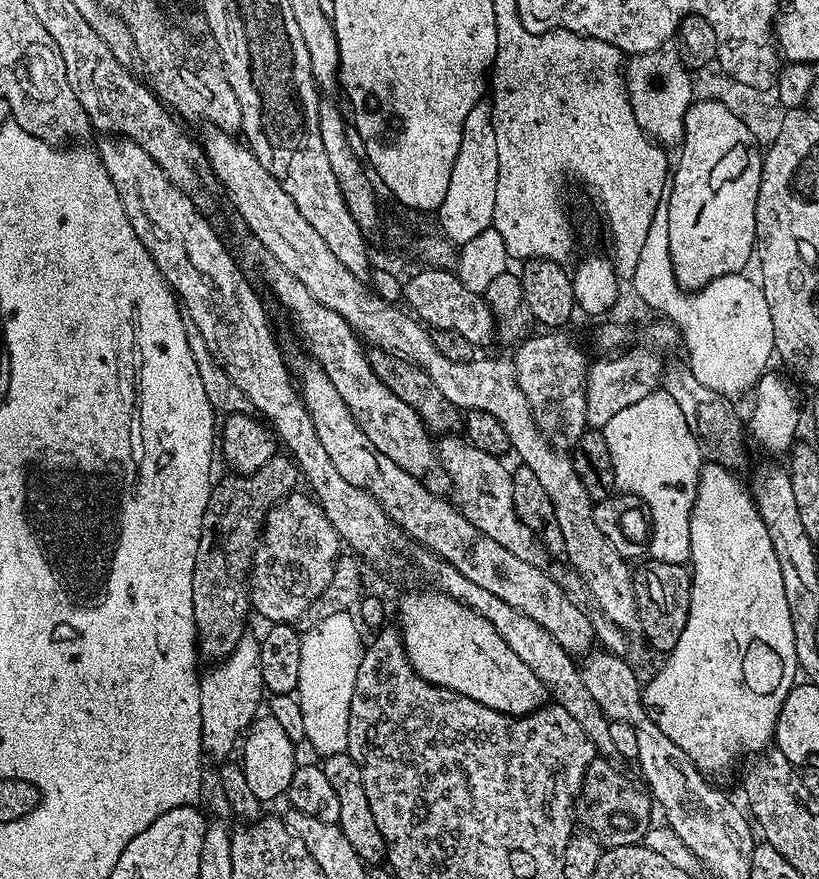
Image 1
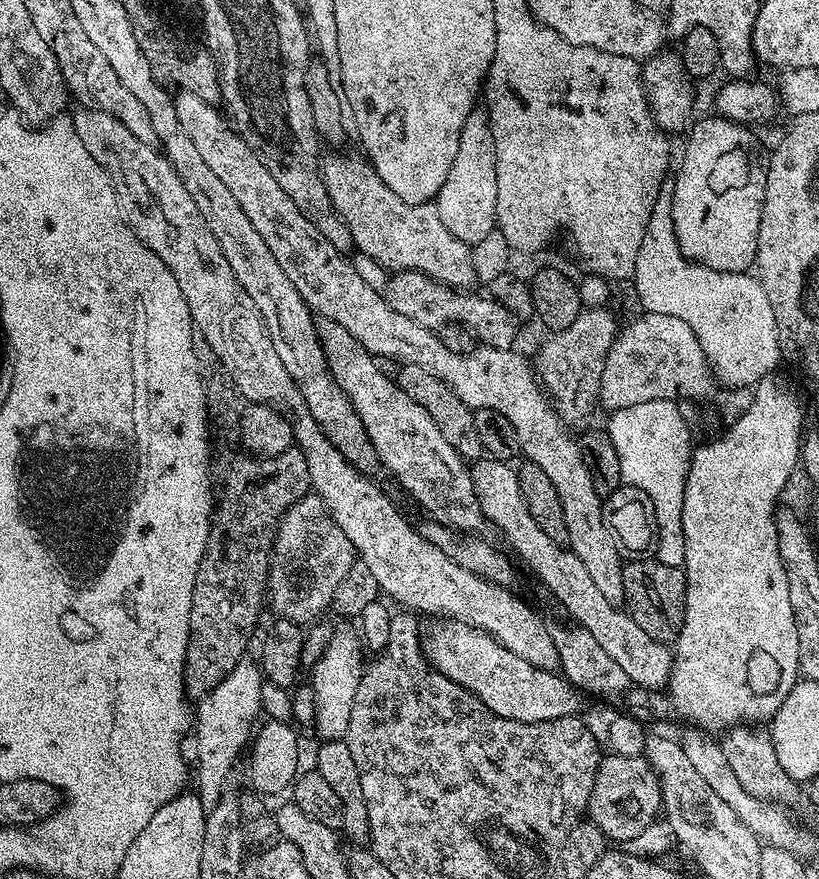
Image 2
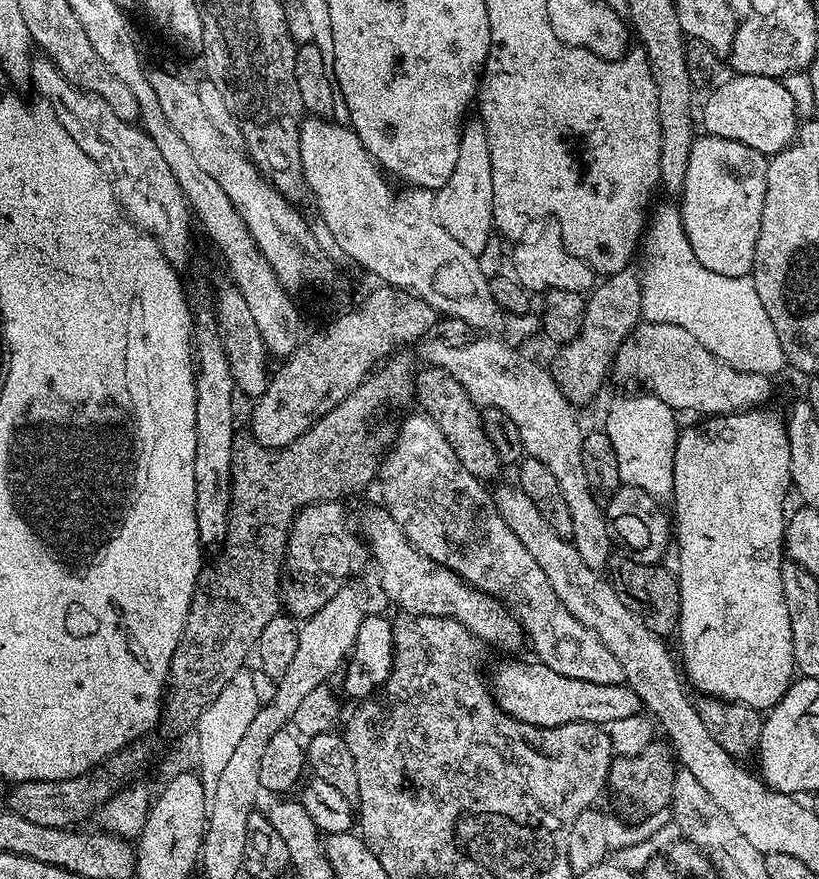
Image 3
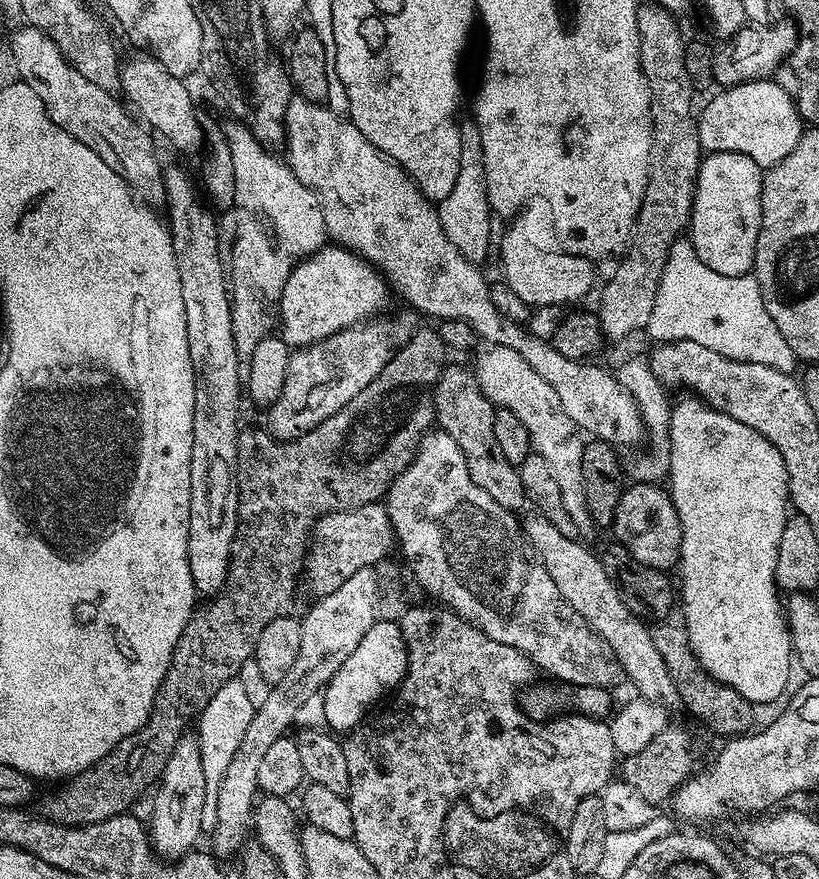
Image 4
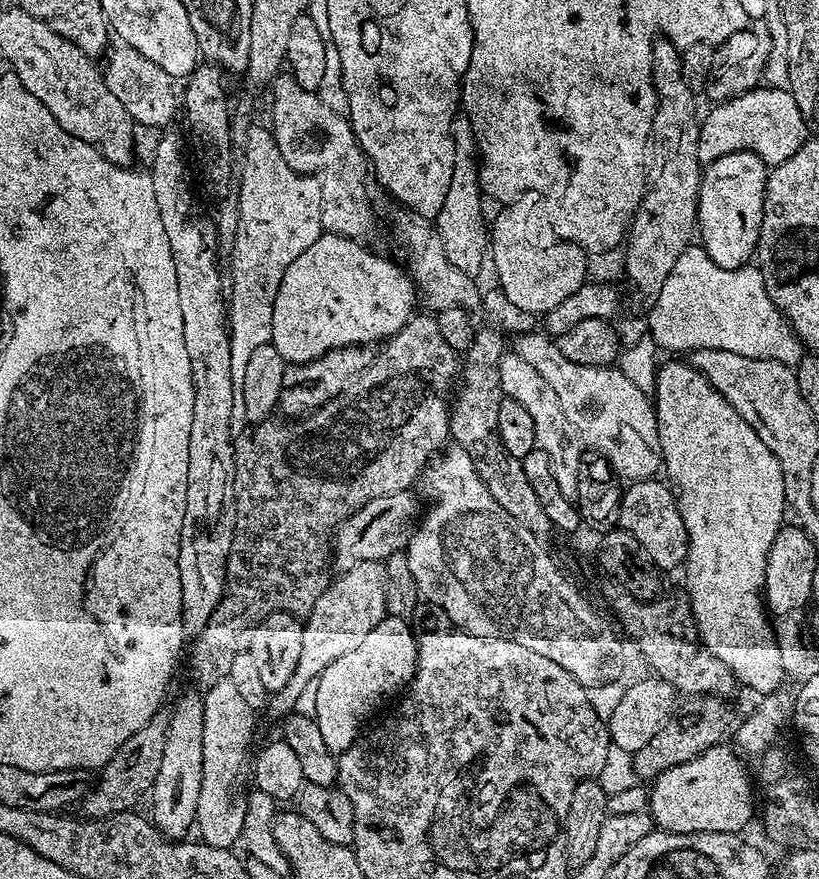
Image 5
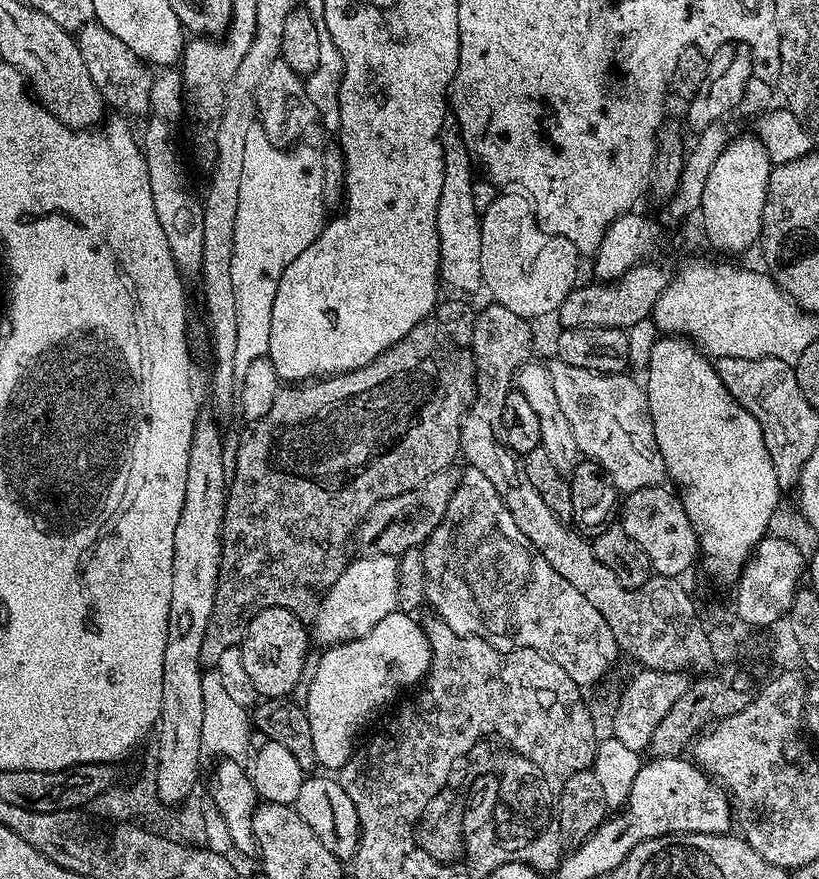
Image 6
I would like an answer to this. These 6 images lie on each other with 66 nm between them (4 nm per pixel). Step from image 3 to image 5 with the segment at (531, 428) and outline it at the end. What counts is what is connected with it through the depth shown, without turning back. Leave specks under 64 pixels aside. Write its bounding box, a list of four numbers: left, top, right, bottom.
[500,354,586,501]

